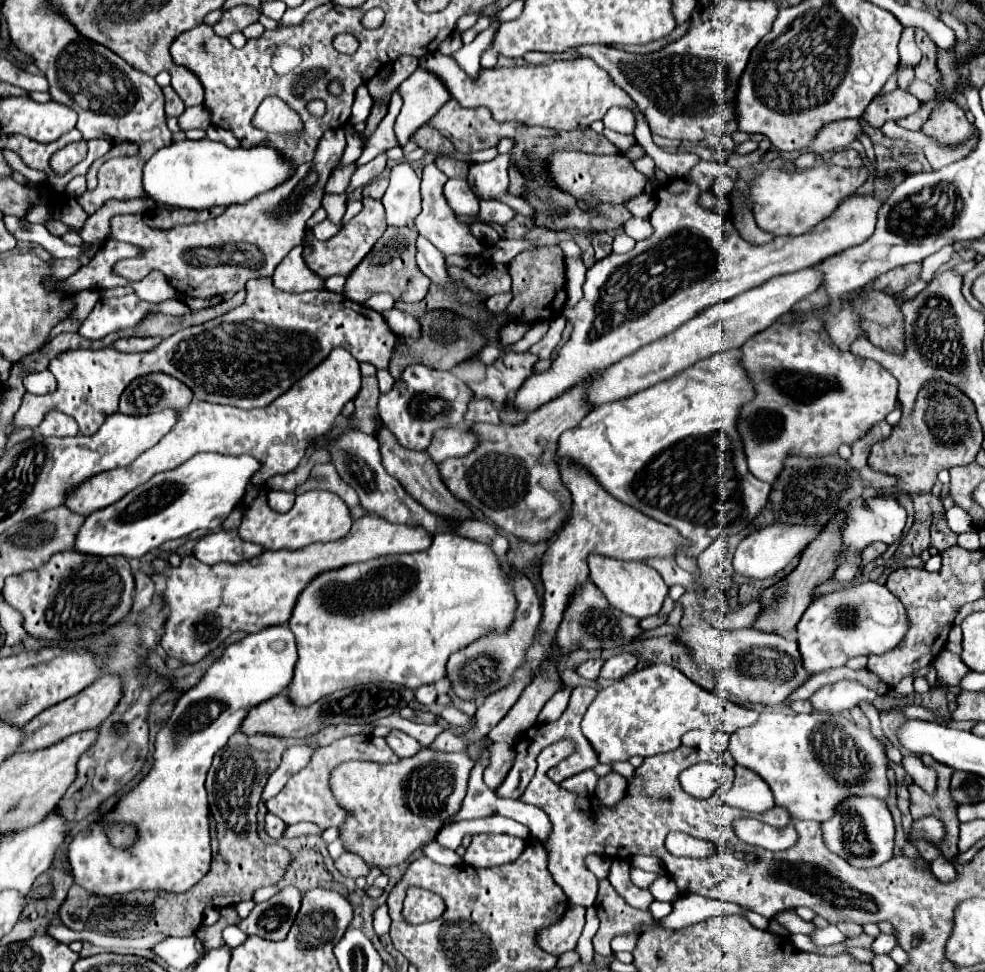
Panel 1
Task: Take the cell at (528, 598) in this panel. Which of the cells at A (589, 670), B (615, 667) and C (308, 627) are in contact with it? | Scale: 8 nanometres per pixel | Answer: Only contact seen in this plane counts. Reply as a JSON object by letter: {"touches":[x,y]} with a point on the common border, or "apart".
{"A":"apart","B":"apart","C":{"touches":[491,633]}}

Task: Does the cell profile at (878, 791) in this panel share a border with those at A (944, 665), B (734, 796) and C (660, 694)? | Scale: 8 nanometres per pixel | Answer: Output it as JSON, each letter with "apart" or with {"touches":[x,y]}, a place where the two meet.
{"A":"apart","B":{"touches":[761,778]},"C":{"touches":[744,726]}}

